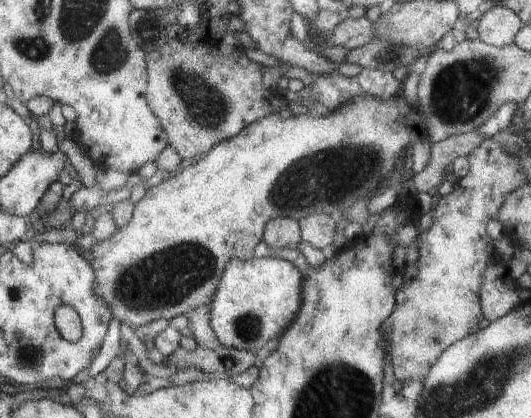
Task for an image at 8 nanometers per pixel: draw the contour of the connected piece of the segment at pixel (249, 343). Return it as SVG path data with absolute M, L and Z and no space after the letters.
M274 256L258 259L254 257L248 261L232 259L226 265L225 274L221 276L216 295L213 296L210 304L210 322L220 345L254 352L262 348L266 342L274 338L280 339L301 311L301 304L304 303L304 278L302 272L290 261Z

